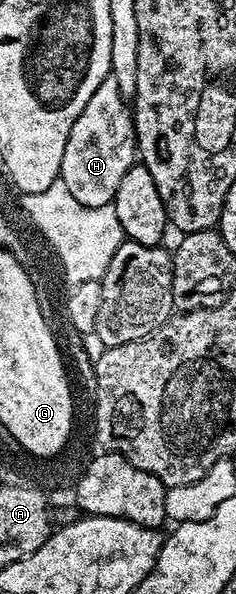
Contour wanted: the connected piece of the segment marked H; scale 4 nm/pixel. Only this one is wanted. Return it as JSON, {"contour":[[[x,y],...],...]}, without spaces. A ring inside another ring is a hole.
{"contour":[[[113,75],[106,77],[100,87],[96,87],[92,99],[84,103],[84,111],[72,123],[72,131],[68,131],[68,143],[64,143],[64,159],[62,160],[62,171],[60,179],[68,191],[72,191],[72,196],[79,203],[84,203],[84,207],[104,207],[111,204],[116,195],[116,187],[120,179],[136,163],[136,138],[134,136],[134,119],[131,106],[127,98],[122,96],[122,88]]]}

